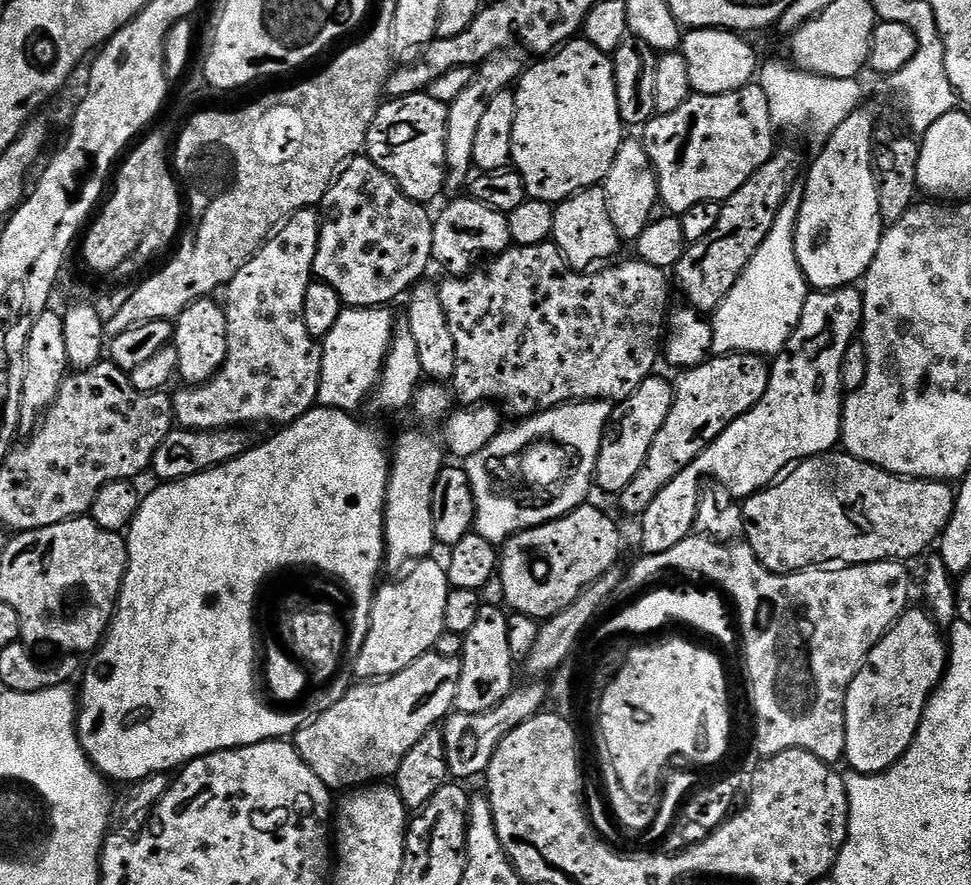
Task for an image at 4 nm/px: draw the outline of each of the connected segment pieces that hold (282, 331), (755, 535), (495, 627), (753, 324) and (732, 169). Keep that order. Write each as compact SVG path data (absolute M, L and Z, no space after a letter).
M303 208L300 212L296 212L268 237L268 241L248 259L246 266L242 266L242 270L238 270L238 274L234 274L234 278L226 286L228 304L225 303L223 305L224 313L228 319L228 349L226 350L224 365L205 384L181 387L181 392L172 396L172 415L175 423L181 429L194 432L213 432L223 428L252 426L248 424L276 424L275 426L283 426L285 424L293 424L298 418L305 416L311 408L317 407L318 386L320 385L320 375L322 374L321 345L313 340L312 335L306 330L306 322L302 318L302 302L306 302L306 290L312 285L314 279L312 267L314 266L314 258L318 254L321 223L322 216L316 208Z
M833 450L799 461L783 478L747 497L742 504L743 539L754 550L758 562L771 572L803 572L805 568L828 566L833 562L844 566L883 560L909 562L915 556L923 557L929 551L927 548L939 541L946 522L950 522L955 501L951 483L895 476L843 450Z
M481 603L478 622L474 622L474 626L470 626L468 633L463 636L464 651L458 657L462 666L462 676L458 678L455 711L485 712L501 704L512 693L512 679L515 678L516 672L512 669L514 659L510 650L510 640L507 638L510 634L507 625L509 613L497 604Z
M789 191L782 210L778 210L778 218L774 218L774 226L770 226L770 234L766 234L754 258L750 258L744 273L738 282L734 282L730 294L726 294L726 298L716 308L710 320L712 352L715 355L750 352L754 356L772 358L784 349L790 334L794 334L810 291L808 279L798 266L794 246L796 223L803 201L803 191Z
M753 82L726 94L702 96L693 94L688 97L674 114L655 115L643 125L642 143L656 171L656 190L663 211L668 214L686 213L698 203L723 202L733 196L757 170L765 164L778 147L777 133L770 118L770 102L760 88Z

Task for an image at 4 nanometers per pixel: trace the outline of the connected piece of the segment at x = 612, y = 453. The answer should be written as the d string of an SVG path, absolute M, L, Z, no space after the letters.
M653 374L622 401L613 407L608 424L604 427L602 442L596 459L596 475L594 484L604 492L619 494L630 486L634 474L644 468L646 454L650 454L650 446L654 438L658 438L658 430L666 422L666 414L670 414L672 405L673 385L659 380L659 375Z

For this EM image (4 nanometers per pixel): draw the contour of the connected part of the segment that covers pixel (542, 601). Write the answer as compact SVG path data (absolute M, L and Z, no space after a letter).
M585 502L566 516L559 516L549 524L527 528L525 532L504 541L498 556L498 584L500 580L500 592L505 600L503 603L513 613L530 616L537 622L549 620L573 604L595 580L602 578L602 574L617 567L616 559L619 556L620 532L615 522L602 509L595 508L592 502Z

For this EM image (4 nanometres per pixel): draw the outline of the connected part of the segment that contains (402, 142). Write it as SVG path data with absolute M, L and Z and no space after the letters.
M415 92L381 103L364 143L364 152L412 200L429 202L446 188L446 122L448 105L427 92Z

